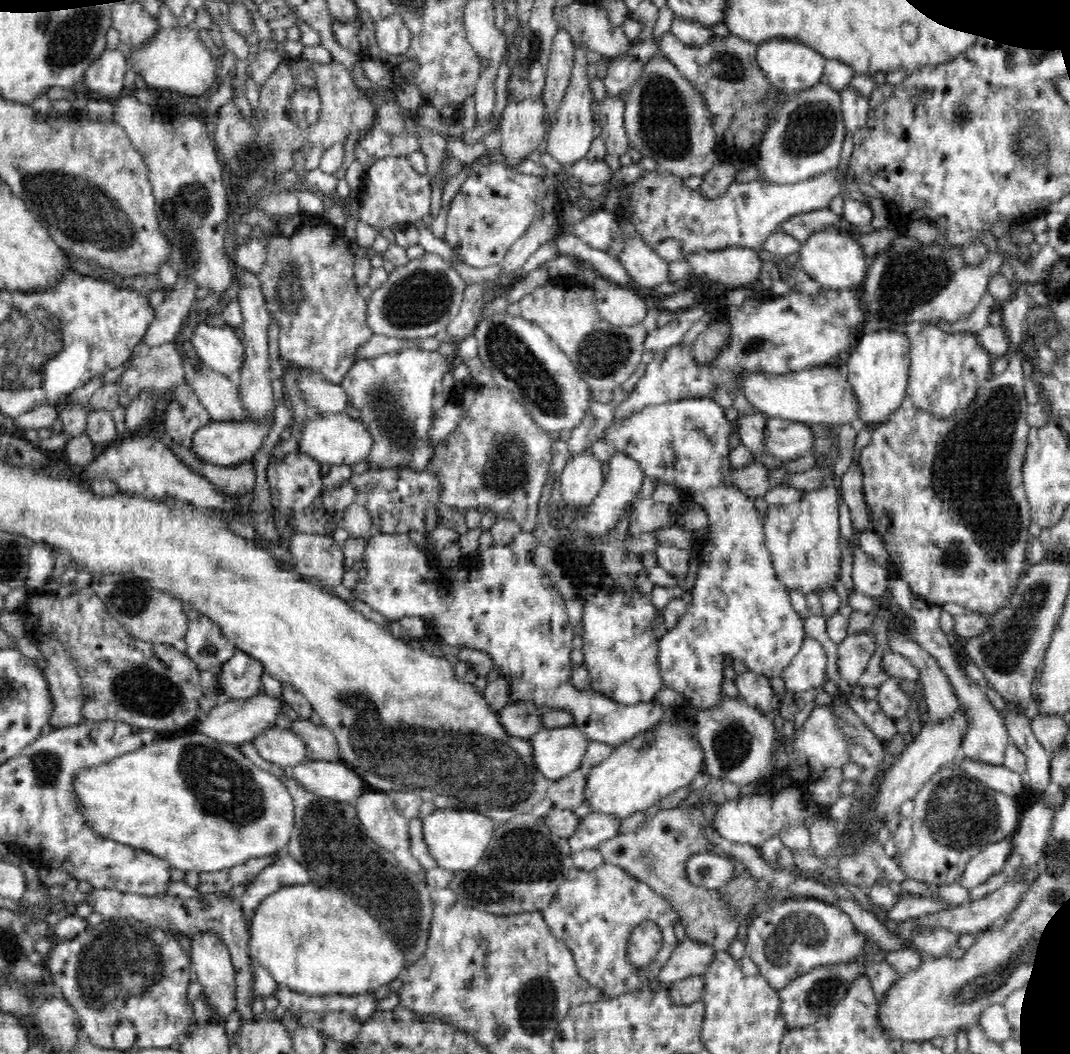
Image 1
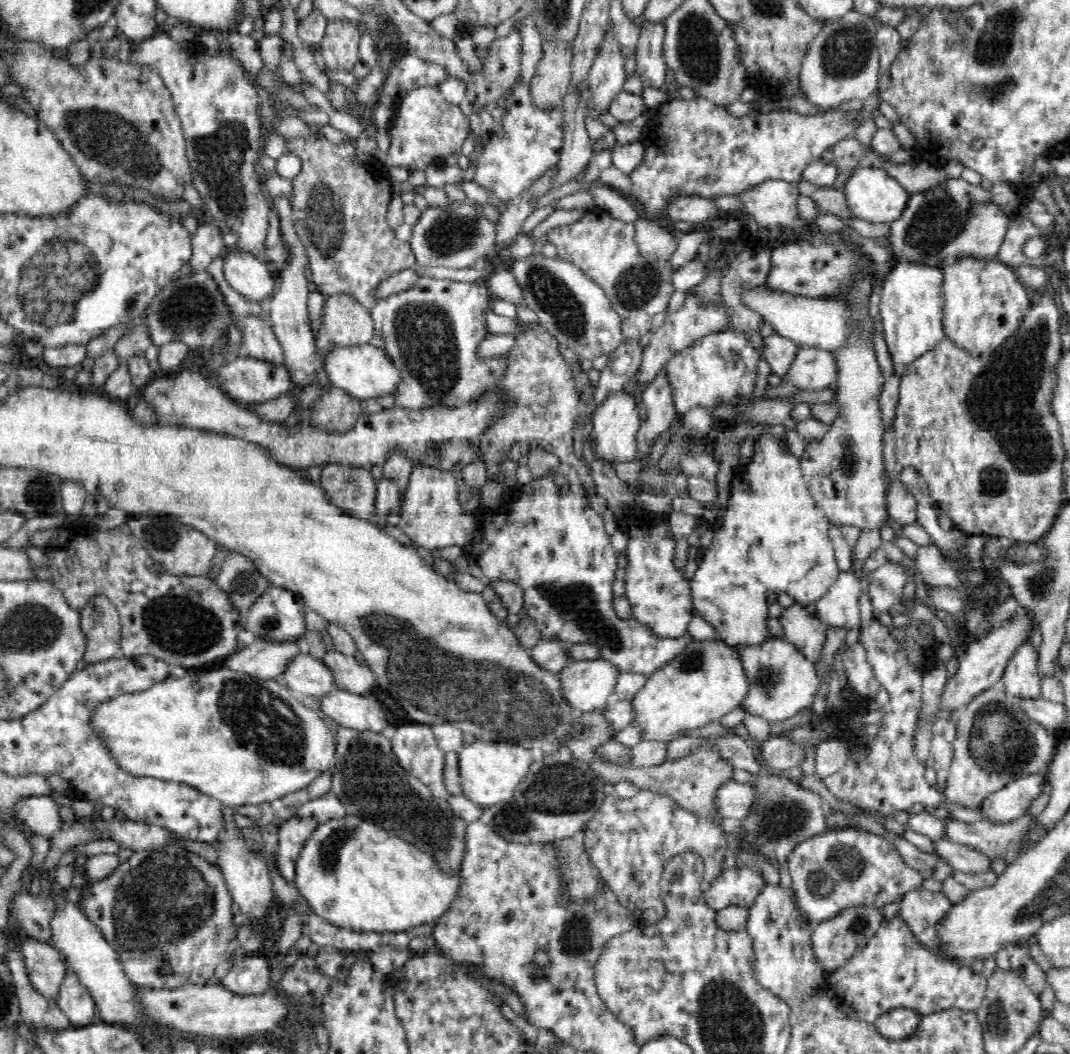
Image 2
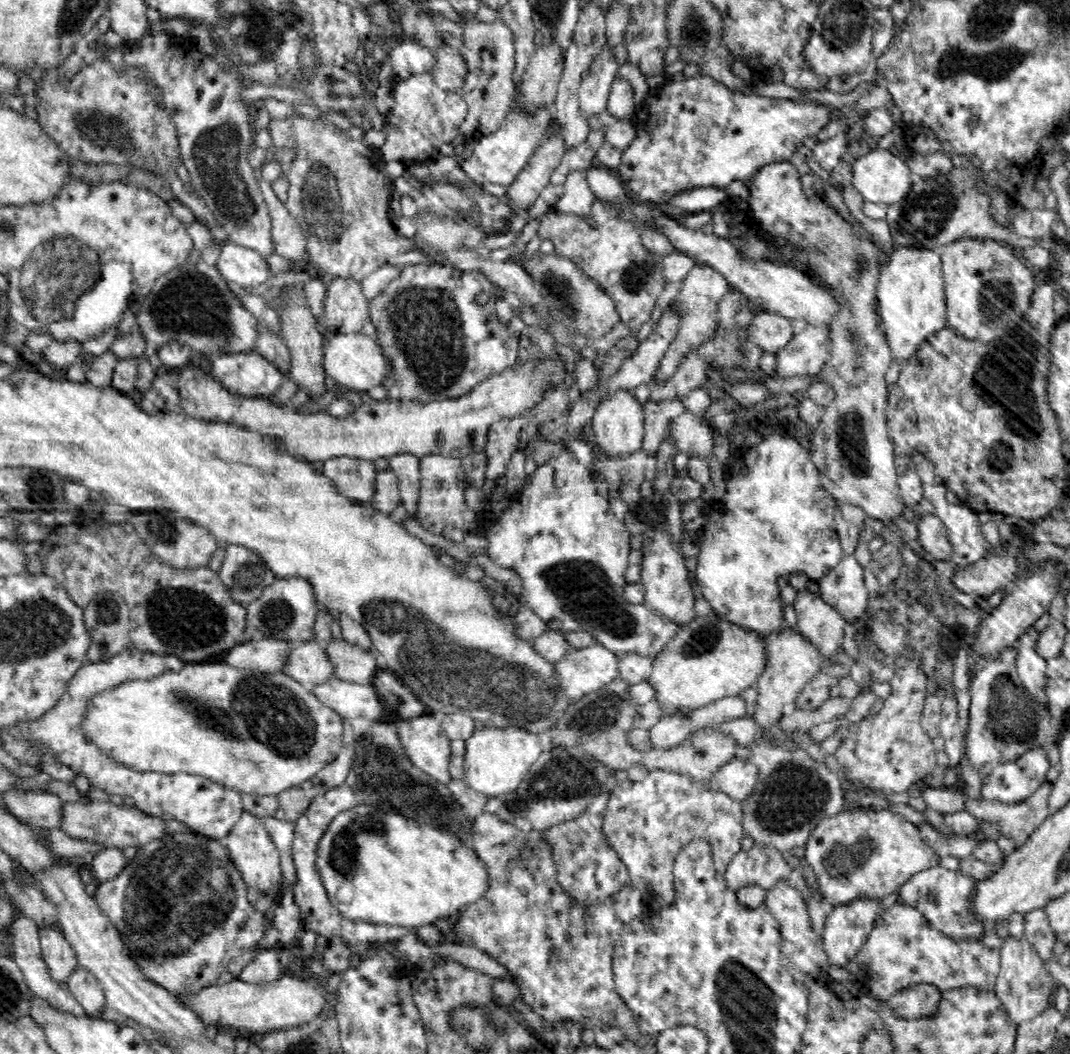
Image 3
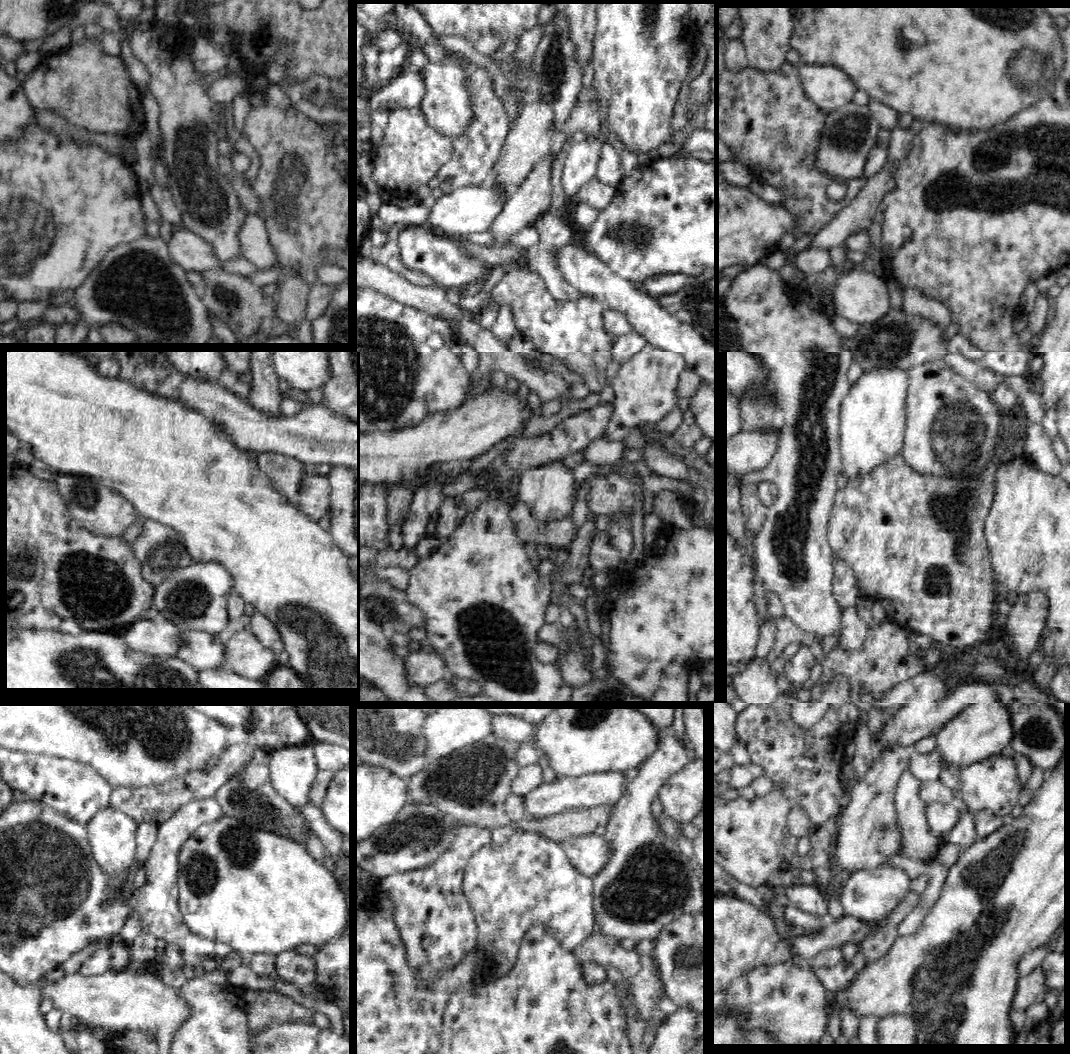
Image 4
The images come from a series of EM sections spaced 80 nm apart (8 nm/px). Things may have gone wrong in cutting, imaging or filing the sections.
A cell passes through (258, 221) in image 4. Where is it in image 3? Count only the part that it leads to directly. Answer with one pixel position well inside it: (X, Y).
(289, 242)

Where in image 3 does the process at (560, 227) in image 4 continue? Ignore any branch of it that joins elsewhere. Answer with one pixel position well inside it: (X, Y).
(578, 196)

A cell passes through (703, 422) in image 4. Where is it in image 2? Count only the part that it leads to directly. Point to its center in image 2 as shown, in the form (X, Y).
(780, 351)

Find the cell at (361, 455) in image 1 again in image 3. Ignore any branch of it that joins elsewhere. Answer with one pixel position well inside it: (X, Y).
(357, 362)

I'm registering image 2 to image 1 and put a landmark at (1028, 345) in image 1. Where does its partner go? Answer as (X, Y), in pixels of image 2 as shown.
(1063, 275)

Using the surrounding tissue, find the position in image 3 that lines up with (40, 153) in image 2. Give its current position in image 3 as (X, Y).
(38, 152)

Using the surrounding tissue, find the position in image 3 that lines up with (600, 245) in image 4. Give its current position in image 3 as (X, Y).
(626, 174)

